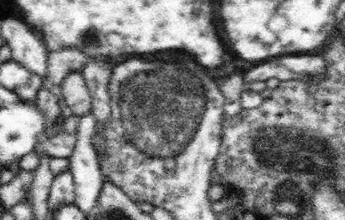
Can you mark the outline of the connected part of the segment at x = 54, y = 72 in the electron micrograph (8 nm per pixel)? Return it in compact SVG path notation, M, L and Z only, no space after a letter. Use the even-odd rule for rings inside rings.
M61 47L51 51L47 58L47 72L42 76L42 86L58 99L59 106L65 106L61 85L65 75L81 71L88 60L87 55L77 47Z

